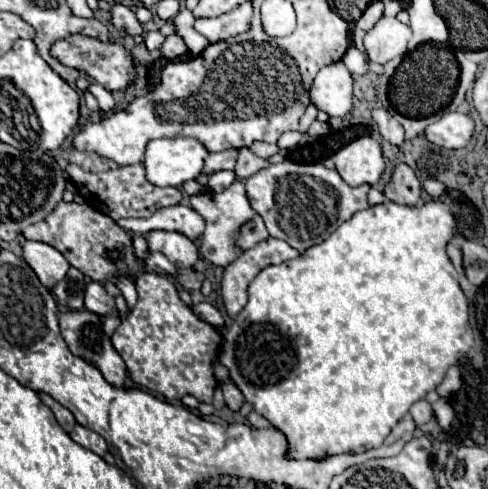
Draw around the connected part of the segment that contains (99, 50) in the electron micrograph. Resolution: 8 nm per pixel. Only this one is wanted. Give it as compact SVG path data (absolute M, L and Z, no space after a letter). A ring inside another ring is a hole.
M73 33L73 37L63 37L51 45L51 55L65 67L73 67L77 71L87 73L95 79L103 89L115 93L123 91L137 81L137 63L135 57L125 49L121 41L97 41L95 37L85 37L81 33Z

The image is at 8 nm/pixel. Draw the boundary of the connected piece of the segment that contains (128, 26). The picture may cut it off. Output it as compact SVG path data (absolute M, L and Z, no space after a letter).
M113 5L111 9L111 15L113 15L113 25L117 29L123 29L127 35L135 37L135 35L143 35L143 27L141 23L135 19L133 11L129 11L129 7L125 5Z

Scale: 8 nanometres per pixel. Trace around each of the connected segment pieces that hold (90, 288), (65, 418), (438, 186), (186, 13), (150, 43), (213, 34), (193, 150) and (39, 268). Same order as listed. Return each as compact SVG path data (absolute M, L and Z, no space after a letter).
M91 281L85 287L85 309L97 313L97 315L111 315L115 313L115 299L107 295L101 283Z
M41 393L39 395L41 397L41 401L55 413L55 419L57 419L57 423L67 431L67 433L71 433L73 431L73 427L75 427L75 417L73 417L73 413L69 411L69 409L65 409L65 407L61 407L55 399L51 399L47 393Z
M428 177L423 183L423 189L432 197L432 199L438 199L438 197L442 196L446 193L446 186L431 177Z
M181 9L181 11L177 13L177 17L173 19L173 23L175 23L175 27L177 27L177 35L185 37L187 41L195 41L199 35L197 35L197 31L193 29L193 21L195 21L193 13L191 13L189 9Z
M149 31L149 33L145 35L145 45L147 45L149 51L159 49L163 43L165 43L165 35L159 33L159 31Z
M247 1L245 5L239 5L237 9L223 13L221 17L197 19L195 29L201 35L205 35L211 43L217 43L217 41L225 41L229 37L247 33L251 29L251 19L253 19L253 7L251 7L251 1Z
M191 137L153 139L147 145L145 161L143 161L147 169L147 181L157 187L181 187L185 181L197 179L201 175L207 157L209 157L209 151L197 139L191 139Z
M25 241L23 259L37 273L39 281L49 289L57 281L61 281L65 277L65 273L69 271L69 263L65 261L65 257L57 249L53 249L51 245L47 245L47 243Z

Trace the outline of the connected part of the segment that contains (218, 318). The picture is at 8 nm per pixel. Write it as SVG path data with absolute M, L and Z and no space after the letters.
M199 303L199 305L193 307L193 311L197 313L199 319L203 319L203 321L215 325L215 327L223 327L223 325L225 325L225 319L223 319L223 315L219 313L219 309L213 307L213 305L209 305L209 303Z

